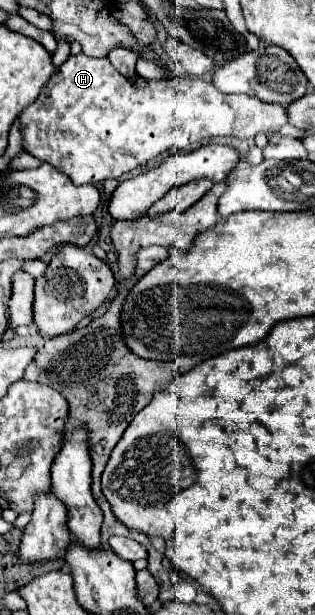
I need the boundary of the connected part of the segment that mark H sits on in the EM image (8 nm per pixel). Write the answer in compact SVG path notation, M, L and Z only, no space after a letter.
M83 52L71 54L65 64L47 80L41 94L19 114L23 134L23 150L31 156L51 164L71 178L75 186L97 184L107 178L119 180L133 168L153 160L157 154L177 146L179 150L207 138L235 136L255 138L255 134L273 134L287 122L285 106L273 106L249 94L221 94L205 78L169 78L149 80L147 86L135 88L123 74L119 74L109 58L91 58Z

